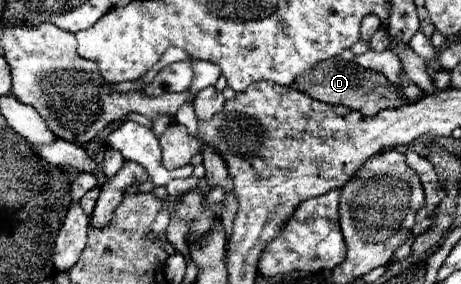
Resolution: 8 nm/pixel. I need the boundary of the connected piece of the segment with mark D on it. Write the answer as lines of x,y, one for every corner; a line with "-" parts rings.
336,58
324,60
316,66
312,66
310,70
306,70
296,82
294,88
298,88
300,92
310,94
314,100
326,102
326,104
344,104
348,108
354,108
358,112
362,112
364,116
372,116
380,110
386,108
398,108
398,106
406,106
408,102
404,100
402,90
398,90
392,82
386,80
386,76
366,70
354,62
342,62

